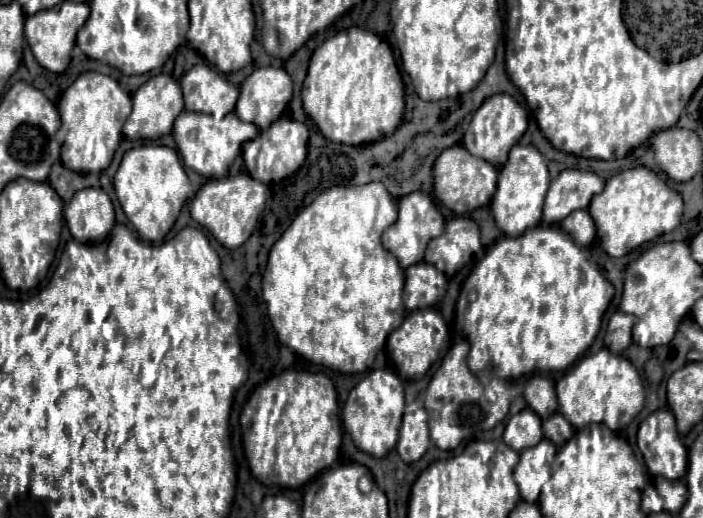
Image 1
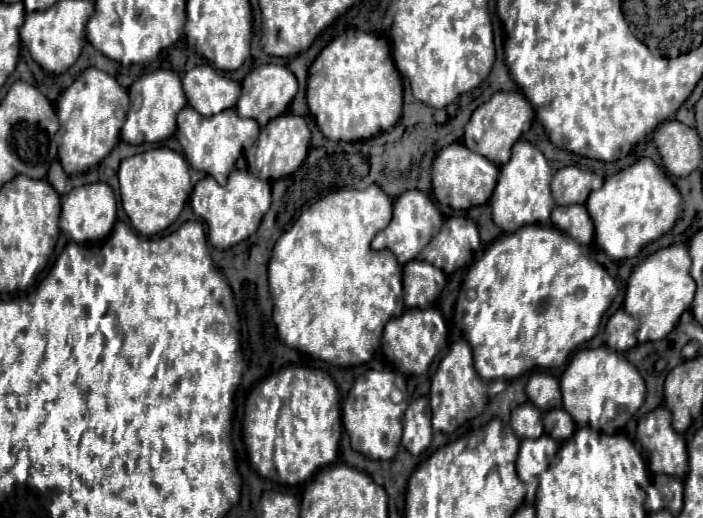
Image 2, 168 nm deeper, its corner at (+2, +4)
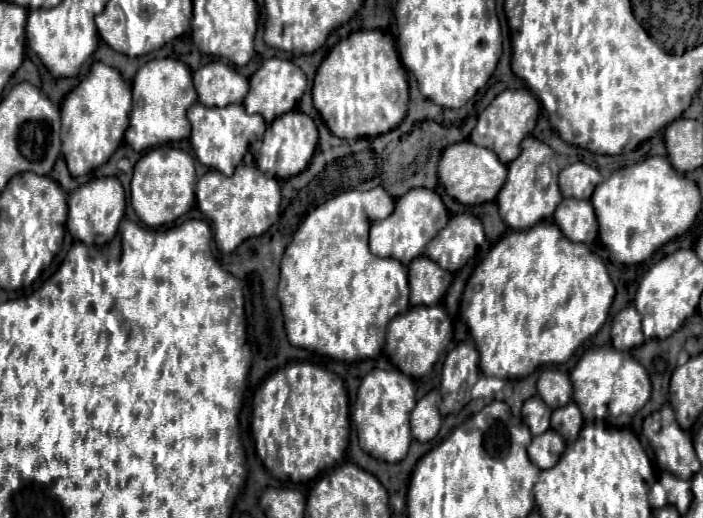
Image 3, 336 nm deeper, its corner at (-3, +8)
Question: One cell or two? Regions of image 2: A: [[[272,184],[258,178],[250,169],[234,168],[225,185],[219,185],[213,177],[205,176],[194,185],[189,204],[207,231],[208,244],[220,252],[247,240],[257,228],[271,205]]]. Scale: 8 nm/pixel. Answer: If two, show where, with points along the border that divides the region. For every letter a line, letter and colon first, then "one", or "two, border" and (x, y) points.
A: one

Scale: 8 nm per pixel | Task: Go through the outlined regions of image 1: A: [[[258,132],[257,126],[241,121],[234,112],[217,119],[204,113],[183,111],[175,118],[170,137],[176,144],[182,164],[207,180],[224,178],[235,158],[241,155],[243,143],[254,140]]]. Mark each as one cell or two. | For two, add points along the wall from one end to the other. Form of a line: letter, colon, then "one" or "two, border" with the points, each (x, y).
A: one

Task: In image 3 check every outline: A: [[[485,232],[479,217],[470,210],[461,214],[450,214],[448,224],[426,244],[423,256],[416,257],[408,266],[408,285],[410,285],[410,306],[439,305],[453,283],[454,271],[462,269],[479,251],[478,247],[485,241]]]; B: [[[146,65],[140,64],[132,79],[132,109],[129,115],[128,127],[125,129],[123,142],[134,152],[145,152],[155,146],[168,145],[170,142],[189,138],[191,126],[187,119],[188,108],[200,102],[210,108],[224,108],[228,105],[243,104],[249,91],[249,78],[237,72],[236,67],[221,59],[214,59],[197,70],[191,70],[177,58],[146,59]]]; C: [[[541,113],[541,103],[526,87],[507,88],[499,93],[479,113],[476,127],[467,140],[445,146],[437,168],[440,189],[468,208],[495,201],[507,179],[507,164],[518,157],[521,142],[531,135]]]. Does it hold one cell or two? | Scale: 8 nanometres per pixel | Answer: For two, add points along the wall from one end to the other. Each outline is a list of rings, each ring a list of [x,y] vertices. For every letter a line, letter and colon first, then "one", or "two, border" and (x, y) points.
A: two, border (424, 255), (427, 255), (451, 273)
B: two, border (193, 70), (191, 78), (197, 101)
C: two, border (468, 140), (490, 148), (506, 164)

